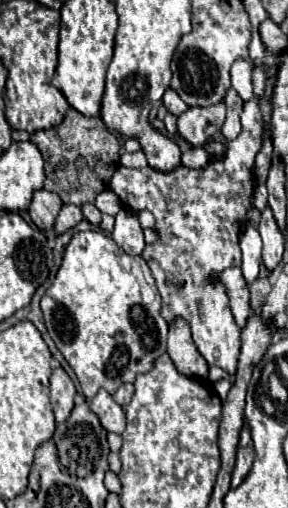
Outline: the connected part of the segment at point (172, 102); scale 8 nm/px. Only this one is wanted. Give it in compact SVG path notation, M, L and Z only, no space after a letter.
M166 90L162 102L164 102L164 106L168 108L168 112L172 112L174 116L180 116L182 112L188 110L188 106L182 102L182 98L180 98L174 90Z

